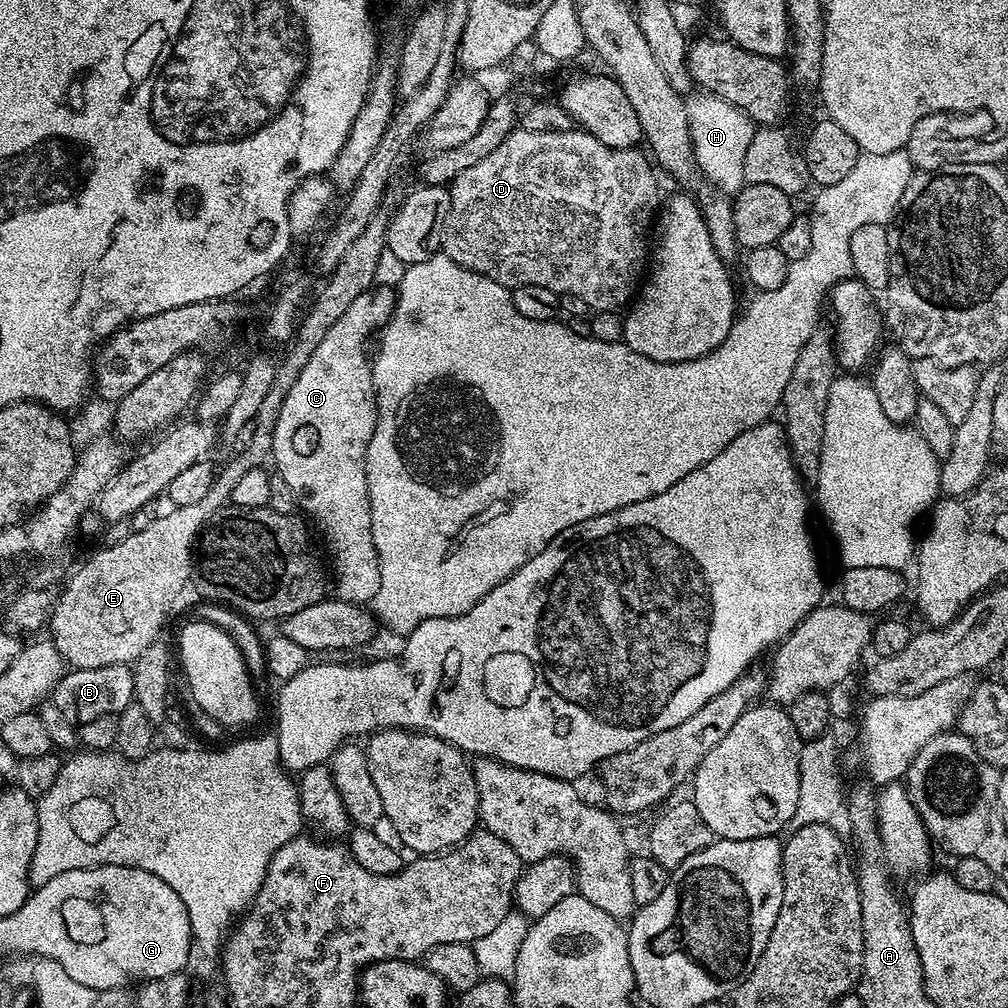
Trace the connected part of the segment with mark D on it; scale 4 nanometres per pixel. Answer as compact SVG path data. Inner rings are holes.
M514 130L504 139L502 146L498 146L498 150L486 154L482 158L482 162L470 166L470 170L462 170L458 174L458 178L452 180L449 194L450 212L442 233L443 252L450 258L454 258L454 262L458 266L474 270L509 290L518 286L546 286L546 290L554 290L559 296L581 295L586 305L597 312L615 312L623 309L637 295L638 289L645 279L646 265L650 260L648 235L651 232L653 235L654 221L657 219L658 209L662 204L660 184L656 181L657 169L654 167L653 161L643 151L641 151L642 153L640 151L639 147L611 148L598 142L598 138L594 138L583 130L571 132Z

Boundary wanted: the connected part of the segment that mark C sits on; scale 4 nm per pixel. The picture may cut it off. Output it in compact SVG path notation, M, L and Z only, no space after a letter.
M374 286L368 292L358 294L358 298L350 302L346 314L342 314L342 318L326 330L322 343L315 348L314 354L310 354L310 362L306 362L302 374L298 374L298 382L294 382L288 391L286 402L282 404L282 414L278 414L271 458L275 471L280 472L282 478L286 478L286 486L294 490L299 511L320 527L328 543L328 552L336 567L335 599L361 606L375 600L380 589L378 554L374 550L374 534L370 526L370 498L364 465L366 450L376 429L376 391L372 381L368 339L372 332L379 333L391 319L398 297L395 287L380 287Z

